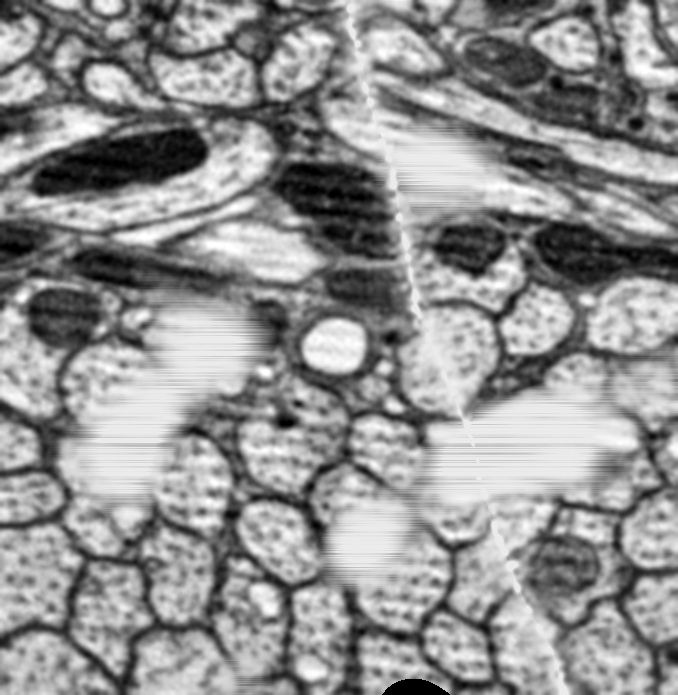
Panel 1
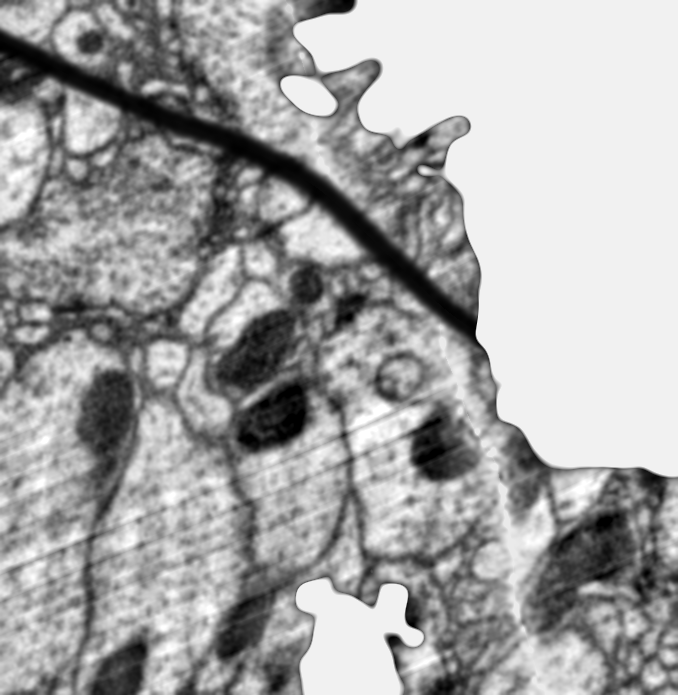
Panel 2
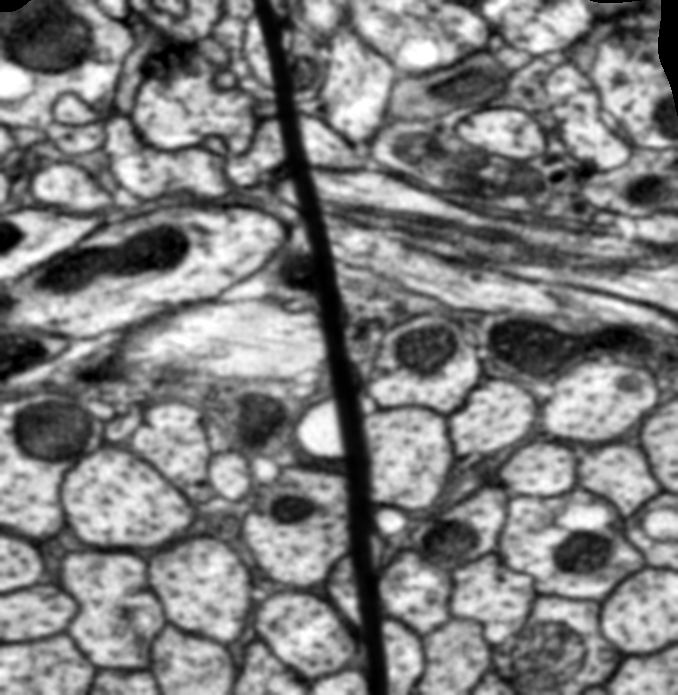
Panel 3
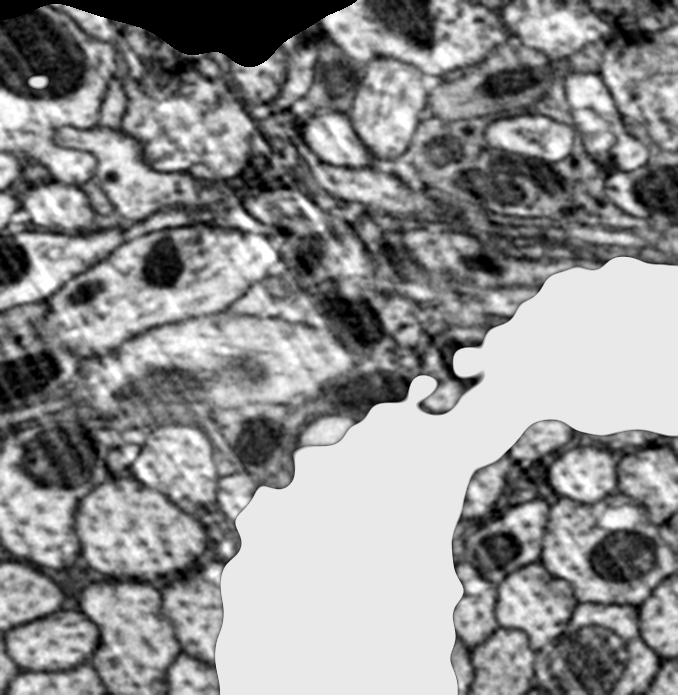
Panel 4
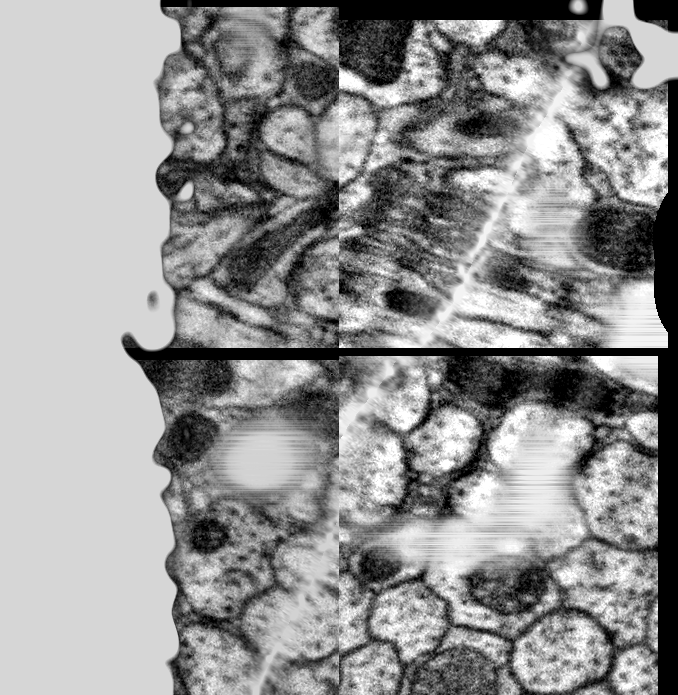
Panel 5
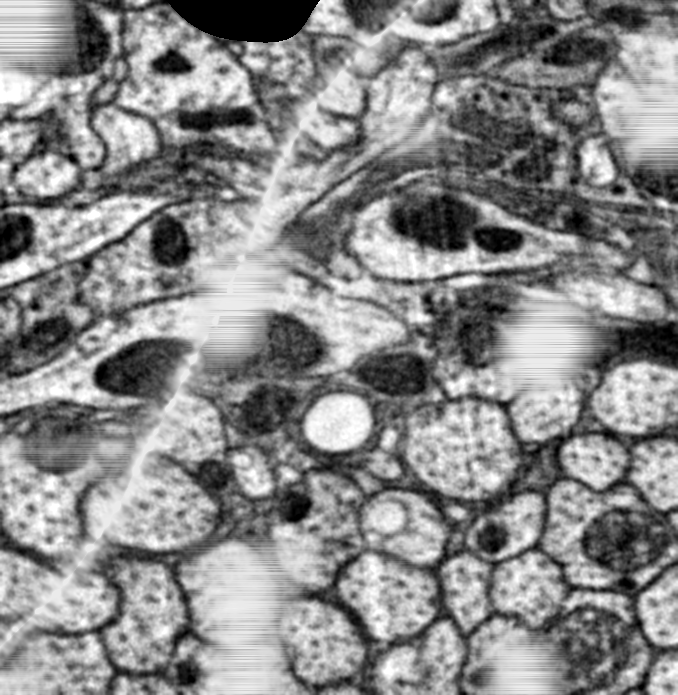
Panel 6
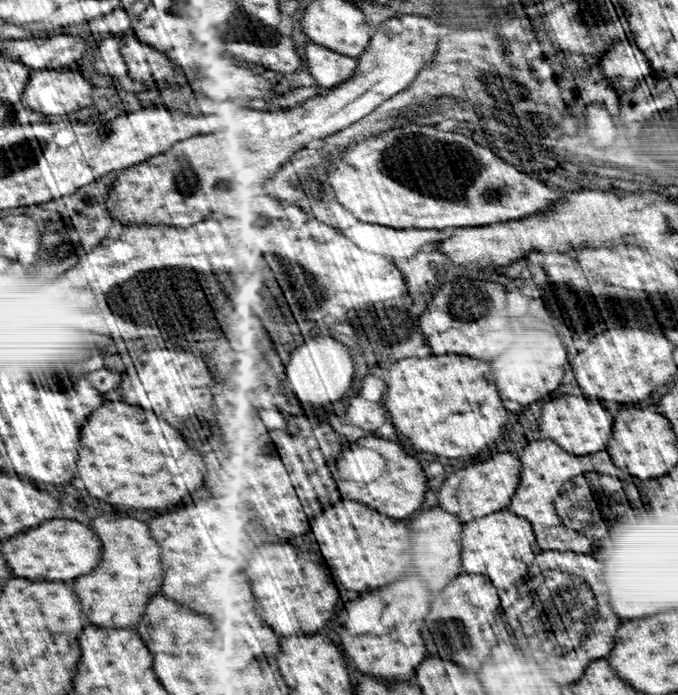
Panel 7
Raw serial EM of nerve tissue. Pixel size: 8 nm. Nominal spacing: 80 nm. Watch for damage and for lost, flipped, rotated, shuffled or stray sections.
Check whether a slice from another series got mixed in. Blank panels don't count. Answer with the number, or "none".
2

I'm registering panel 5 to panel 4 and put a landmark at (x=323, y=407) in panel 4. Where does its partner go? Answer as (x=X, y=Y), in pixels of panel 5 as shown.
(x=261, y=414)

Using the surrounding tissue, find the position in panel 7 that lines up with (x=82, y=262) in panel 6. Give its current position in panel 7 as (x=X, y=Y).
(x=95, y=187)

